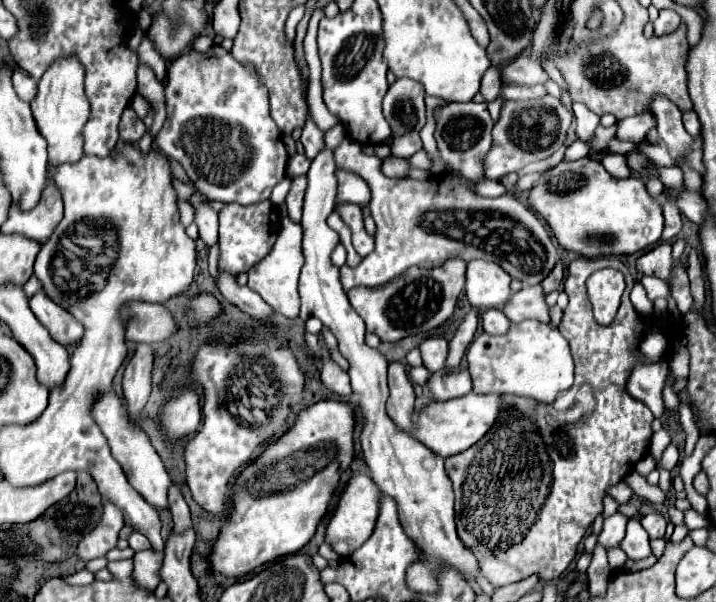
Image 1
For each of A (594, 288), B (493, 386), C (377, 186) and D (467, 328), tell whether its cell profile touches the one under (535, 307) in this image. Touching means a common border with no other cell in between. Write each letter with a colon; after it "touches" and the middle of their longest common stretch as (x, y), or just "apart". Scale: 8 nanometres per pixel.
A: apart
B: touches (530, 318)
C: touches (531, 285)
D: apart

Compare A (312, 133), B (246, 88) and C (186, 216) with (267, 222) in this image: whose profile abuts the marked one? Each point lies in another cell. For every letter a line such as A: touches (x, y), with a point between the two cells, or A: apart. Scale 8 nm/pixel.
A: apart
B: touches (246, 205)
C: apart

